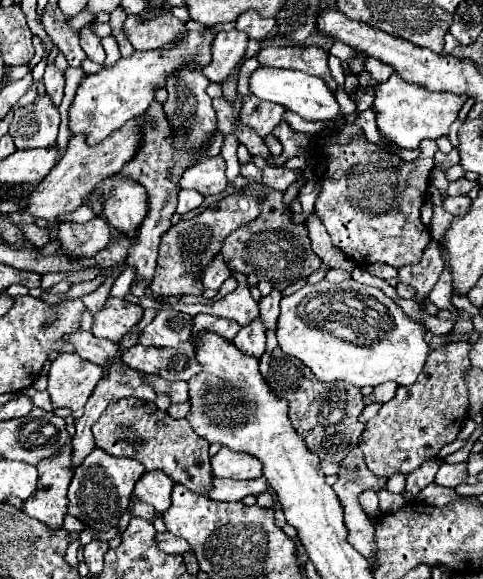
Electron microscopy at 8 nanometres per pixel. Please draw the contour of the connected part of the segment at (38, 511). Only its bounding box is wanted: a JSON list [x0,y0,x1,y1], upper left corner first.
[24,444,72,528]

